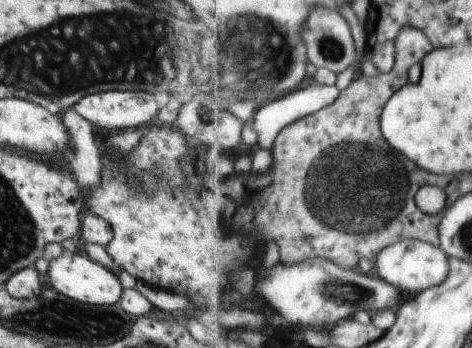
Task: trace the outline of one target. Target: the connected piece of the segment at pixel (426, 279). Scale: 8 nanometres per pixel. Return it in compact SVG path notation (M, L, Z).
M403 240L378 254L378 262L373 271L405 293L419 295L421 292L431 291L436 286L442 286L448 280L451 275L451 257L441 245L423 240Z

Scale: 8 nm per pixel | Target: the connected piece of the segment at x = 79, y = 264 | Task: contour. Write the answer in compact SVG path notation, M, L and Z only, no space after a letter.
M80 250L74 254L63 254L50 260L49 269L45 277L45 286L54 288L63 296L68 296L78 303L92 304L96 306L118 303L124 288L117 273L112 272L102 264L93 261L87 253Z

